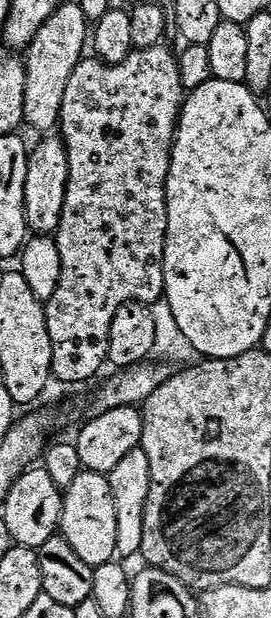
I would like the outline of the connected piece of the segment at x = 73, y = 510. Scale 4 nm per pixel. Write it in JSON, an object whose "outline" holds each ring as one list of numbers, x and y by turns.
{"outline":[[82,470,64,490,62,500,61,537,72,544,72,552,84,560,89,566,99,566,115,561,116,548,116,500,112,500,110,479,105,474,97,474,91,470]]}

